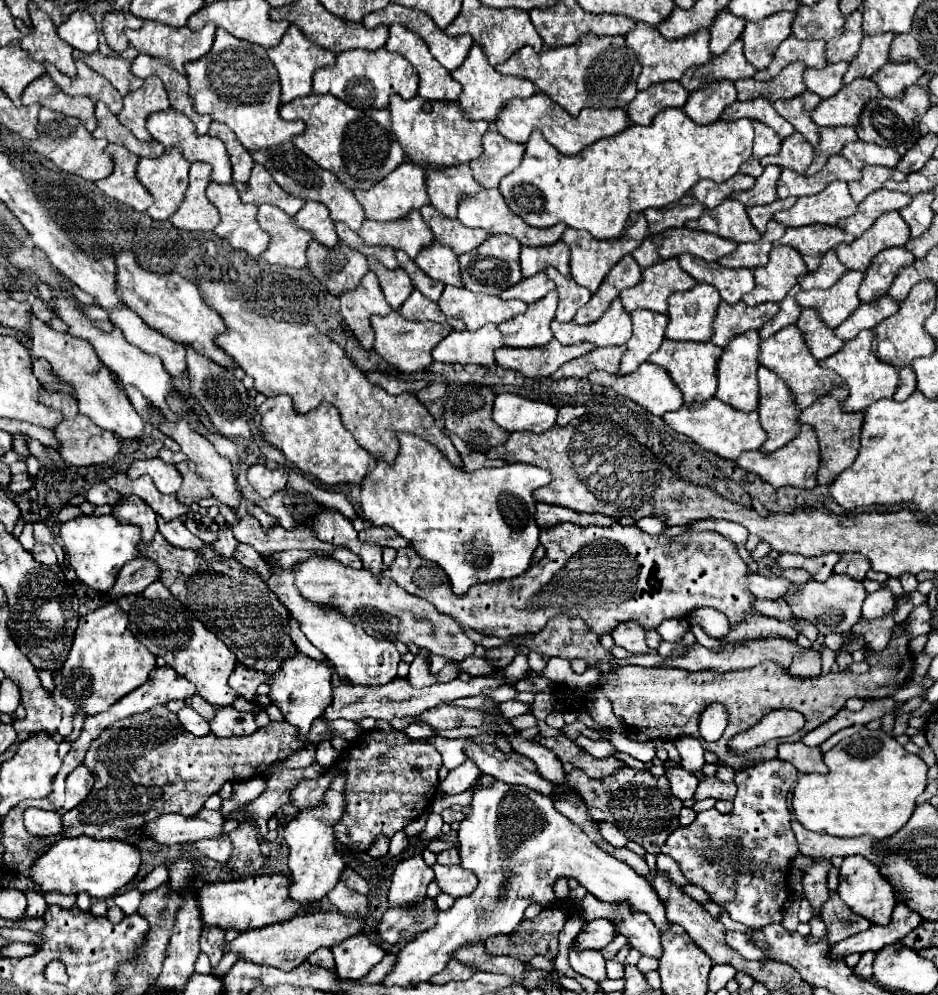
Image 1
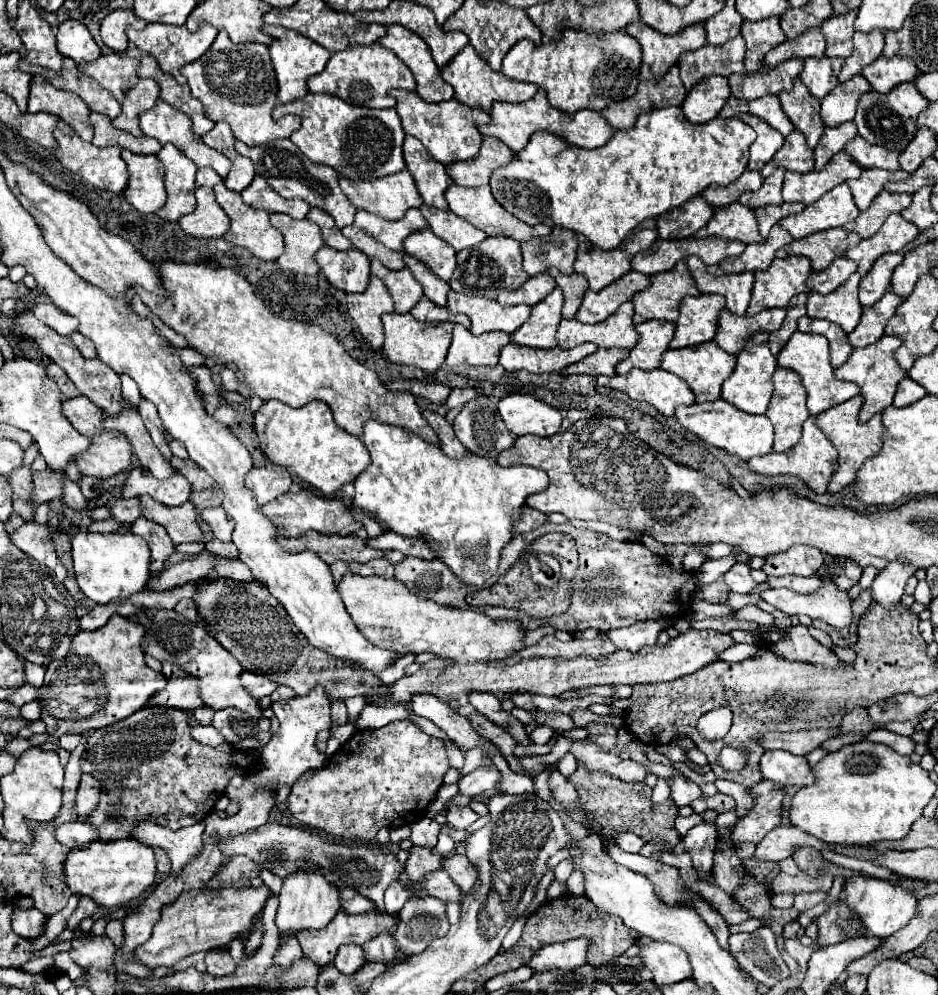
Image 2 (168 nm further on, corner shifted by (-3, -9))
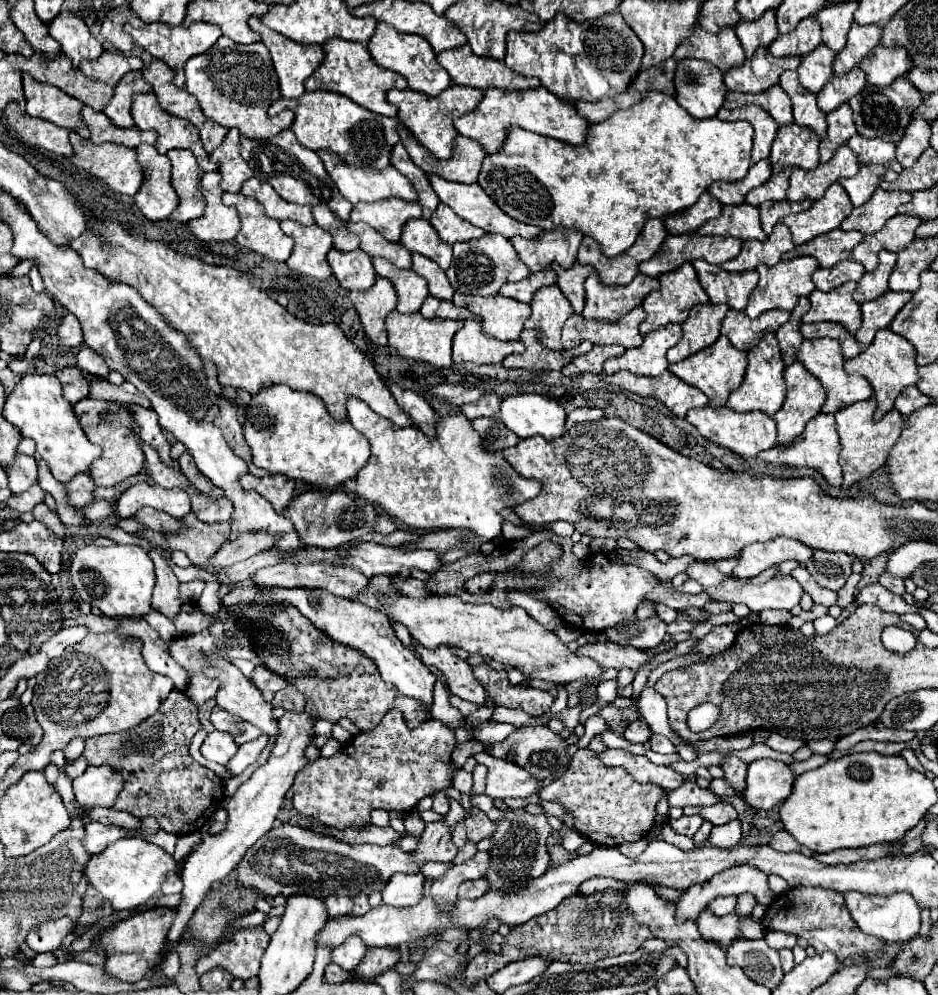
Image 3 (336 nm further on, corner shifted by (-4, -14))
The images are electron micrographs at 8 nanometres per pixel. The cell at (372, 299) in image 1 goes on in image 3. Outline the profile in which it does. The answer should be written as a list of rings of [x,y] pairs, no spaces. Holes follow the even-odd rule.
[[[378,276],[370,290],[350,292],[350,300],[354,302],[354,308],[360,314],[360,322],[362,322],[366,336],[374,344],[386,346],[388,332],[386,332],[384,320],[386,320],[388,312],[392,312],[396,308],[396,302],[398,302],[392,282]]]

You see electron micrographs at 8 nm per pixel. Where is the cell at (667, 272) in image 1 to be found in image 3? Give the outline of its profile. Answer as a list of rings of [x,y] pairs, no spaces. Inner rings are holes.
[[[690,262],[682,264],[680,268],[672,270],[672,272],[666,272],[660,276],[660,290],[652,292],[646,296],[646,300],[642,302],[642,308],[646,310],[646,320],[640,324],[640,334],[648,334],[660,326],[666,326],[670,322],[674,324],[682,324],[686,318],[688,318],[688,310],[696,304],[706,304],[708,302],[708,296],[706,292],[702,290],[700,282],[698,282],[698,276],[696,276],[696,270]]]

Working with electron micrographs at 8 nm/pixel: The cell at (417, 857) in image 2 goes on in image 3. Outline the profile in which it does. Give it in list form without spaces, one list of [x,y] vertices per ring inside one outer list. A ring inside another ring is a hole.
[[[442,816],[438,822],[428,822],[422,836],[420,846],[412,852],[412,860],[418,864],[426,864],[430,860],[434,862],[452,862],[458,848],[452,842],[450,828],[446,824],[446,816]]]

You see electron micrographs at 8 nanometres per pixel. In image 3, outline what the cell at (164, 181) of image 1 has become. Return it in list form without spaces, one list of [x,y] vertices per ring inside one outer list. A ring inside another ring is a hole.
[[[170,150],[166,154],[172,162],[172,186],[180,198],[178,208],[170,214],[170,220],[190,222],[204,214],[204,196],[200,180],[204,172],[200,170],[196,156],[190,150]]]

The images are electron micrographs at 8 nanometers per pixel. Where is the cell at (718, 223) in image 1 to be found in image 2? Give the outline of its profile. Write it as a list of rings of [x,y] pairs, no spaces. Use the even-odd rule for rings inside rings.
[[[735,201],[723,209],[717,209],[713,213],[711,221],[703,229],[699,229],[693,237],[697,237],[697,239],[721,237],[721,239],[729,239],[729,241],[741,241],[745,245],[763,241],[763,237],[757,229],[753,209],[741,205],[739,201]]]

